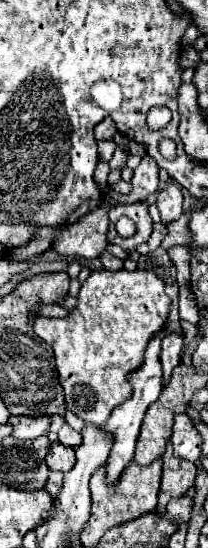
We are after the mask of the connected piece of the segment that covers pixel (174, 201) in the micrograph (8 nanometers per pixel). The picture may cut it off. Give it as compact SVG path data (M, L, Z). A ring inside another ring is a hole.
M172 182L166 184L164 190L158 192L158 200L156 200L156 206L160 210L160 218L162 218L162 224L166 226L168 222L174 222L182 216L182 192L178 186L174 186Z

